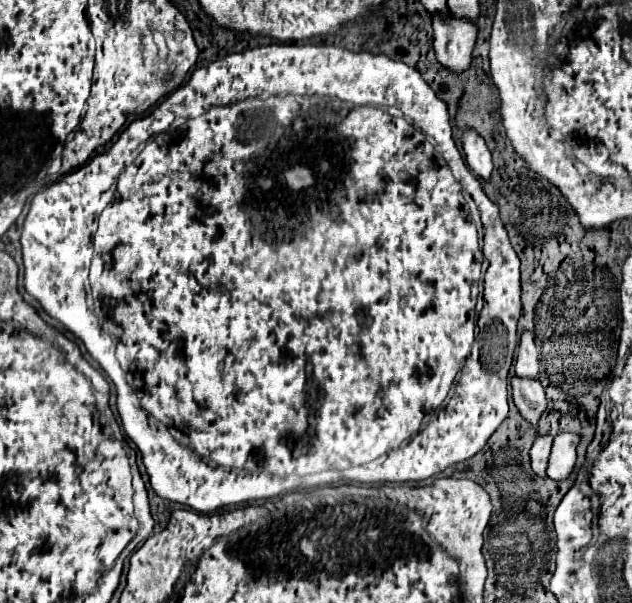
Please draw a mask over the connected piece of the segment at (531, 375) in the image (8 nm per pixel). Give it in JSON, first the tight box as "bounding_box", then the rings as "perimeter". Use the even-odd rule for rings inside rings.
{"bounding_box":[514,333,540,379],"perimeter":[[[522,333],[520,335],[520,347],[518,347],[518,359],[514,365],[516,377],[522,379],[538,379],[540,373],[540,363],[538,363],[538,349],[534,345],[534,335],[532,333]]]}

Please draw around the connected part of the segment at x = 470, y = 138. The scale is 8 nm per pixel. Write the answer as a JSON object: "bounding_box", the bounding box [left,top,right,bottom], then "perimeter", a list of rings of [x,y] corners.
{"bounding_box":[462,129,492,181],"perimeter":[[[466,129],[462,131],[462,141],[464,141],[464,151],[466,151],[466,161],[470,165],[470,169],[484,181],[490,181],[490,173],[492,173],[492,159],[490,159],[490,151],[484,143],[484,139],[472,131]]]}

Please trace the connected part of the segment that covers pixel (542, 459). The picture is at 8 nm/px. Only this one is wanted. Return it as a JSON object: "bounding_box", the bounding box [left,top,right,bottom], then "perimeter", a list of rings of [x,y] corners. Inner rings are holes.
{"bounding_box":[530,437,552,477],"perimeter":[[[536,437],[532,449],[530,449],[530,465],[534,475],[544,477],[546,473],[546,463],[548,463],[548,455],[550,455],[550,447],[552,447],[552,437]]]}

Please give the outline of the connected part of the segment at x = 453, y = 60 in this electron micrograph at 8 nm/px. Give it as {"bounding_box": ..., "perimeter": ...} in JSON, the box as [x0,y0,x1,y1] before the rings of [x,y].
{"bounding_box":[434,19,476,75],"perimeter":[[[462,19],[434,21],[434,51],[436,61],[448,71],[460,75],[470,69],[472,49],[476,43],[476,25]]]}

